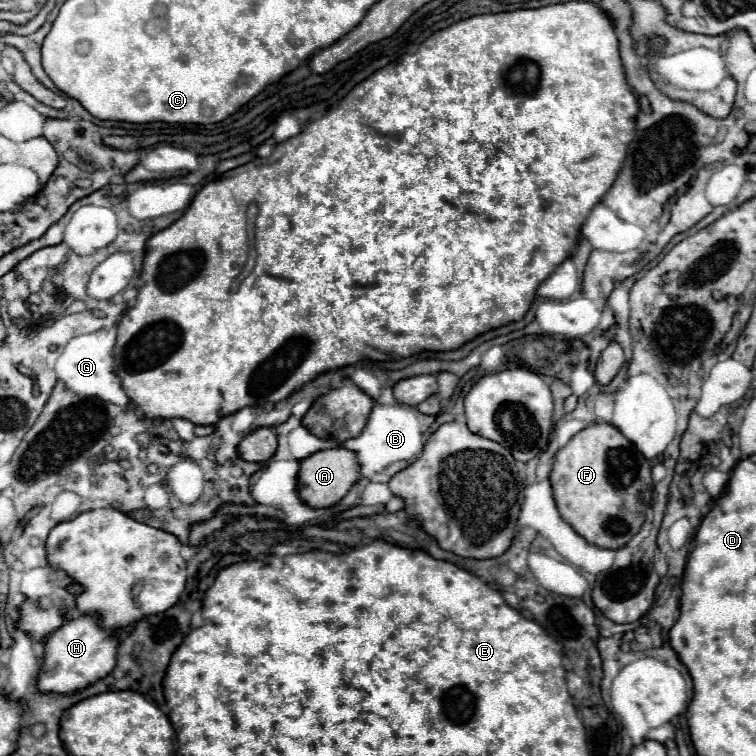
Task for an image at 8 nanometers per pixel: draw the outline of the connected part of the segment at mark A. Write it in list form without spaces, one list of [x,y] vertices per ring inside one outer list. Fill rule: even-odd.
[[[348,448],[320,450],[308,456],[306,460],[302,460],[300,474],[298,474],[298,492],[300,492],[300,498],[314,508],[334,506],[348,494],[348,490],[358,480],[358,476],[360,476],[360,464],[356,460],[356,452]]]

